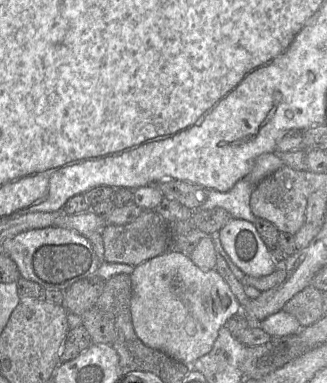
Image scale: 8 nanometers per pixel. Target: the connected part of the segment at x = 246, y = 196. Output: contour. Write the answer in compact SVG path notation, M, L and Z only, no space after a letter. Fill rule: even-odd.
M244 177L226 192L210 189L206 202L198 210L221 207L227 210L232 218L254 223L257 217L250 207L250 196L254 186L247 177Z

